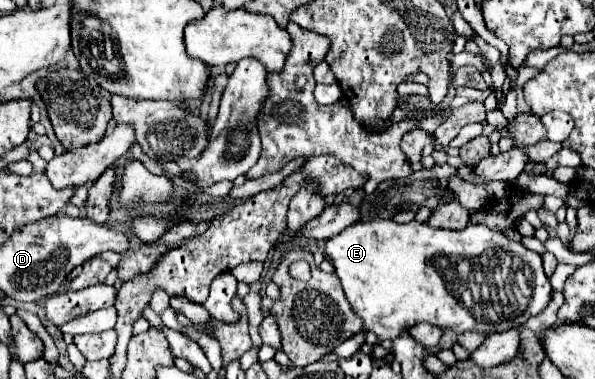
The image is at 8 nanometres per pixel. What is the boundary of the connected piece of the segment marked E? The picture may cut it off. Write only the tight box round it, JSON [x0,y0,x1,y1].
[326,220,552,340]

